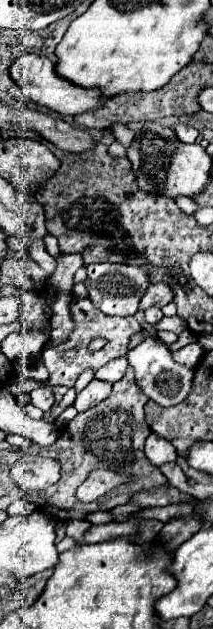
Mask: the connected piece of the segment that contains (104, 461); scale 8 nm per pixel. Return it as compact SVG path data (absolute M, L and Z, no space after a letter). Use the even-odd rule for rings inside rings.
M129 367L125 377L113 385L111 395L93 409L79 413L67 425L67 429L61 429L59 439L51 447L33 445L31 449L27 449L27 453L31 455L51 457L61 463L61 479L45 491L33 491L33 493L27 491L27 499L45 513L49 513L53 519L69 521L69 519L85 519L93 511L111 511L119 505L129 503L131 497L139 491L149 491L153 487L169 485L165 475L157 467L153 467L143 453L143 443L151 433L149 425L145 423L145 413L143 413L145 403L147 397L135 385L135 375L133 369ZM93 469L121 469L129 475L133 473L133 481L117 487L117 493L109 493L95 503L79 503L75 499L75 491L87 479L87 473L91 473Z

